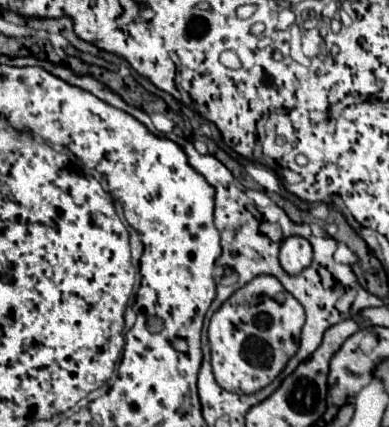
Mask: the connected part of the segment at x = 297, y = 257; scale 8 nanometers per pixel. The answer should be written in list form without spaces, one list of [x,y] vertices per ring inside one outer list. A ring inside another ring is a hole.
[[[292,235],[282,239],[280,245],[280,265],[286,273],[296,275],[312,263],[312,247],[304,237]]]

